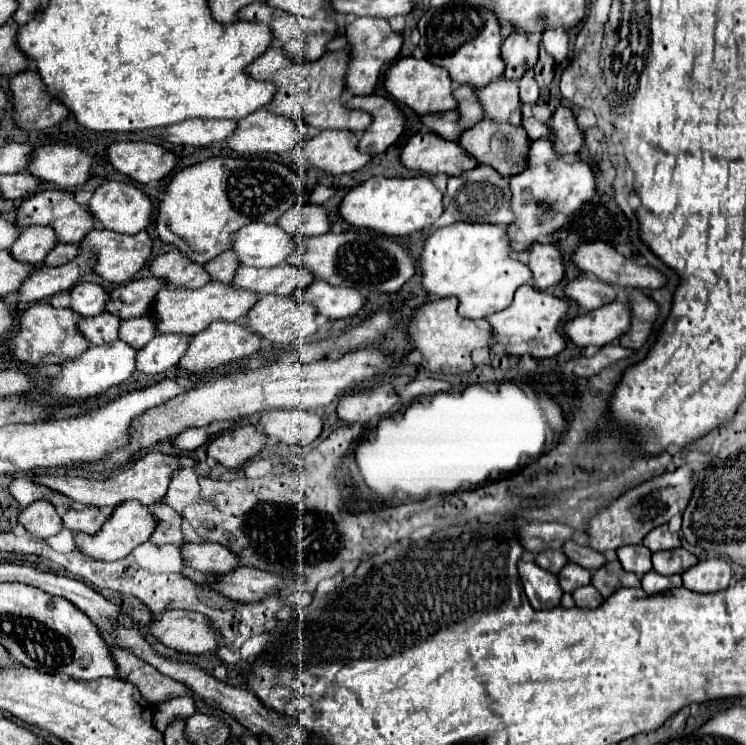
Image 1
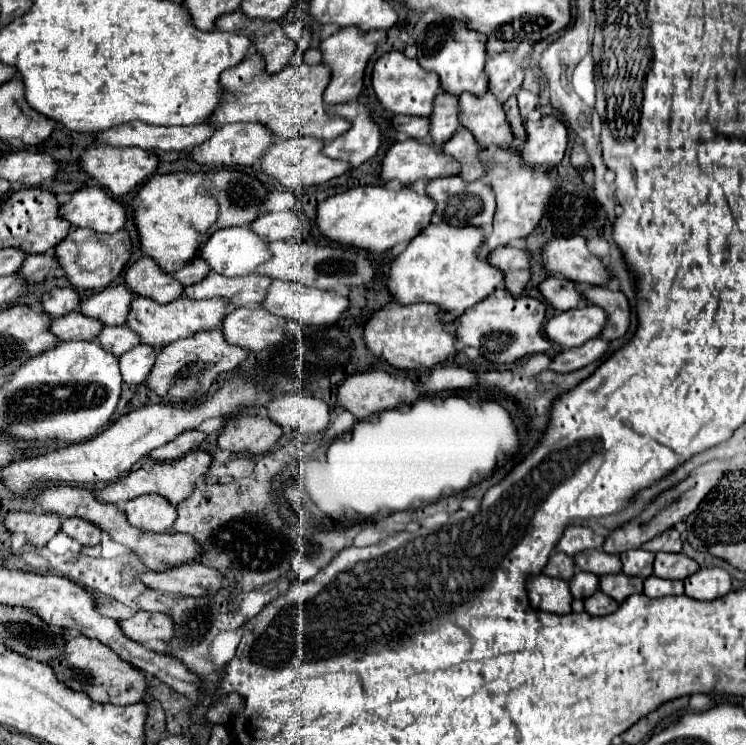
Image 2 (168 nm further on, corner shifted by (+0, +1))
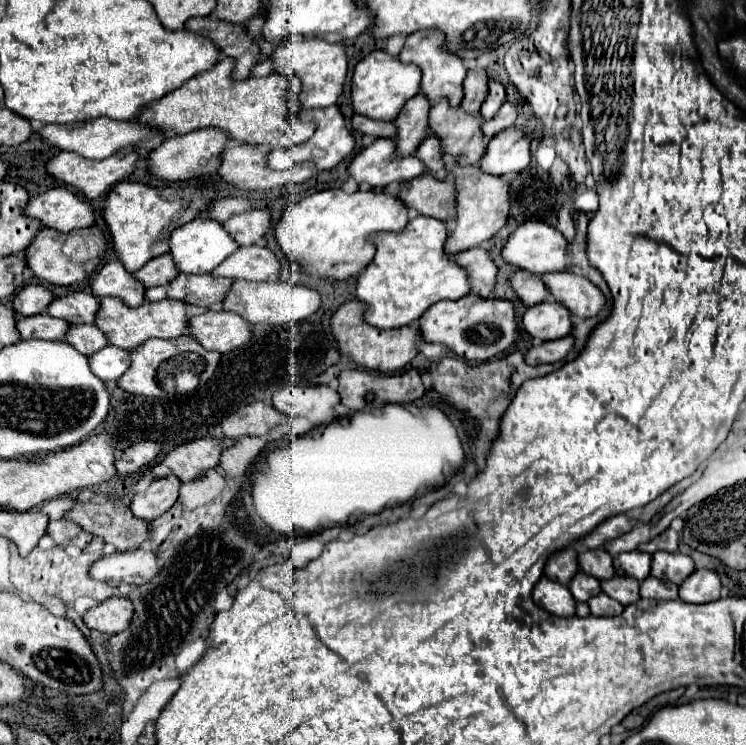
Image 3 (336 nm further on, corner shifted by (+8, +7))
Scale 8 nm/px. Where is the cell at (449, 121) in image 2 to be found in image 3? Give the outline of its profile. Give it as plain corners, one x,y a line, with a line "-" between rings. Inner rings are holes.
416,94
410,98
394,124
398,126
398,136
396,136
396,150
400,156
416,154
420,142
428,134
428,112
432,104
424,94

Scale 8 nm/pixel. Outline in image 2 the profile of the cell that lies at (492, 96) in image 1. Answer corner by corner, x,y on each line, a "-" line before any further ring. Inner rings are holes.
474,94
458,96
458,120
460,126
470,130
478,142
478,146
512,146
512,132
504,118
504,108
496,100
494,94
484,94
476,98

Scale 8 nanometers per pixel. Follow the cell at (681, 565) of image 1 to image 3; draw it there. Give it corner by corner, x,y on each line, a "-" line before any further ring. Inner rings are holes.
654,552
652,554
652,570
650,574
658,580
668,580
674,584
680,584
686,576
694,572
694,562
690,556
684,556
680,552

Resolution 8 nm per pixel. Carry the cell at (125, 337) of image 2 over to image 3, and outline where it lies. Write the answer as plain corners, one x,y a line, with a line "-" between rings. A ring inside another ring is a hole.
78,324
72,326
64,338
68,344
72,344
78,352
92,356
100,348
104,348
108,342
104,340
104,332
94,328
94,324

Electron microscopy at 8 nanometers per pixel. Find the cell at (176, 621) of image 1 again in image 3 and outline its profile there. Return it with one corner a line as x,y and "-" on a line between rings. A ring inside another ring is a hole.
110,598
100,602
96,608
88,610
84,616
84,622
88,628
116,634
124,632
128,624
132,624
132,602
126,598

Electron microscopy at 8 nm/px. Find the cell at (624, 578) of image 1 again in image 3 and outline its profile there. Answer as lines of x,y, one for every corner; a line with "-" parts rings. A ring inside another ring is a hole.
614,576
612,580
602,580
600,586
604,594
618,600
622,606
634,604
636,600
640,600
640,594
638,594
640,582
632,576

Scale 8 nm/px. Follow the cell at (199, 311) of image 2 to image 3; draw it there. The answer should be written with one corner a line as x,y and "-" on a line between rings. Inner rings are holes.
104,298
100,304
100,312
96,316
96,326
106,334
110,344
120,348
138,348
148,338
178,338
188,328
188,304
182,300
162,300
162,302
144,302
138,308
128,308
120,304
116,298

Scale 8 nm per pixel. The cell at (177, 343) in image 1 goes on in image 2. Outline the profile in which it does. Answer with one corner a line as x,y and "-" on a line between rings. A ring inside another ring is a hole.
138,344
132,350
124,352
118,358
120,364
120,374
124,384
140,384
146,380
146,374
150,372
152,364
156,360
156,350
152,346

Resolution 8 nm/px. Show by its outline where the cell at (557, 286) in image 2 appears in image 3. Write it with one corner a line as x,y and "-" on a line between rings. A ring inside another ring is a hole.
520,270
512,276
510,284
512,284
512,288
516,290
516,294
522,298
522,302
526,306
536,306
536,304
542,304
544,300
550,298
548,288
544,288
542,276
538,276
538,274

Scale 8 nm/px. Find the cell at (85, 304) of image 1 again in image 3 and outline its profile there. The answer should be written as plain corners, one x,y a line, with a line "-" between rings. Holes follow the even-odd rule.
24,286
14,298
14,310
22,316
44,314
52,300
54,294
46,286

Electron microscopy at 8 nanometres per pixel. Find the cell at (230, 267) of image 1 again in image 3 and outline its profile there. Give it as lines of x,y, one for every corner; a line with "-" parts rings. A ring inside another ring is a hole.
164,254
164,256
152,258
138,272
134,272
134,278
140,280
146,288
152,288
152,286
162,286
172,282
178,274
180,270
176,268
176,264
172,264
172,256

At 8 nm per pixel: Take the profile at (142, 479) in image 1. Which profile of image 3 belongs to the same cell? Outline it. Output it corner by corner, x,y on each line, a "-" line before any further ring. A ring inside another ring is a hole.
202,438
202,440
192,440
186,442
172,452
164,456
164,460
148,470
150,478
164,478
174,474
180,482
190,482
198,476
202,476
206,470
218,466
218,458
224,448
232,446
234,440
222,438
222,440
212,440
212,438

